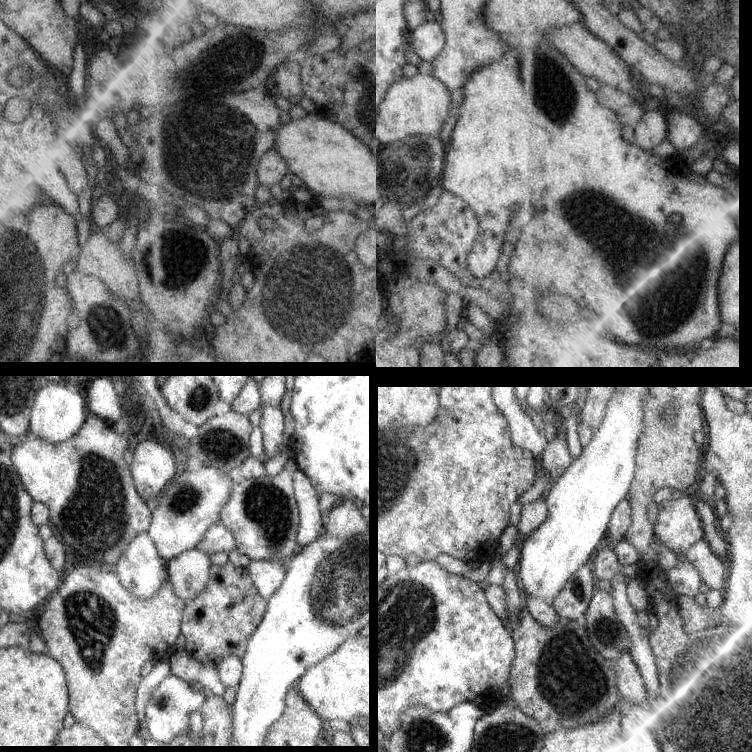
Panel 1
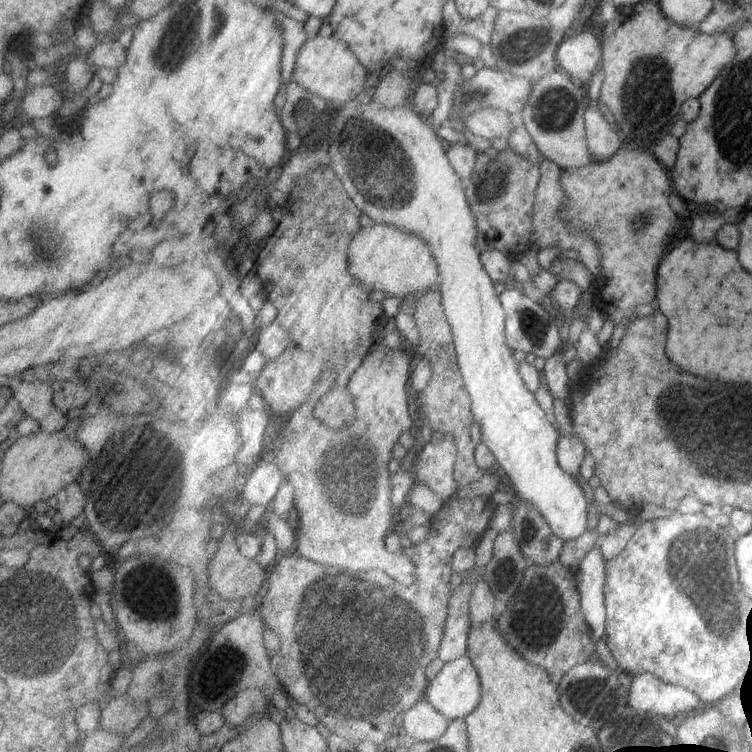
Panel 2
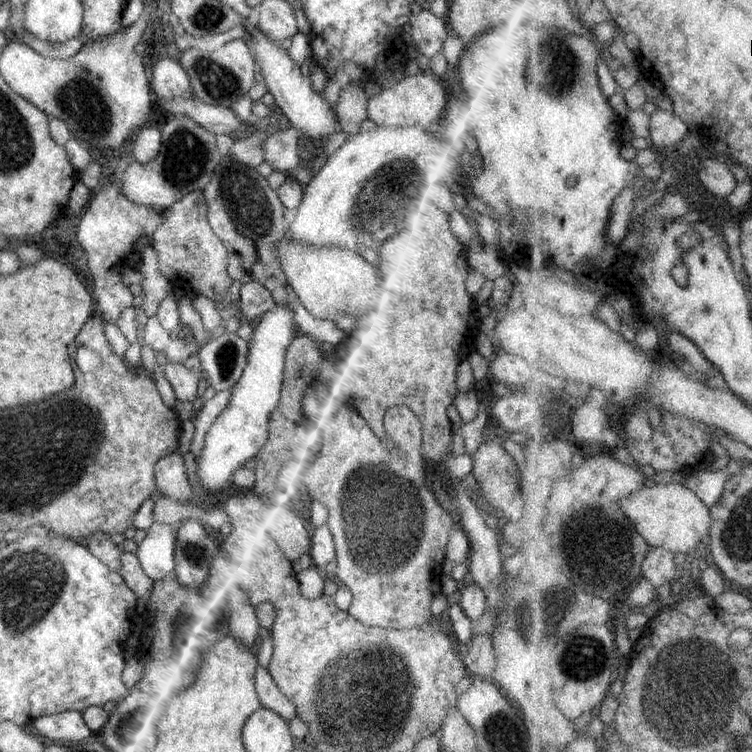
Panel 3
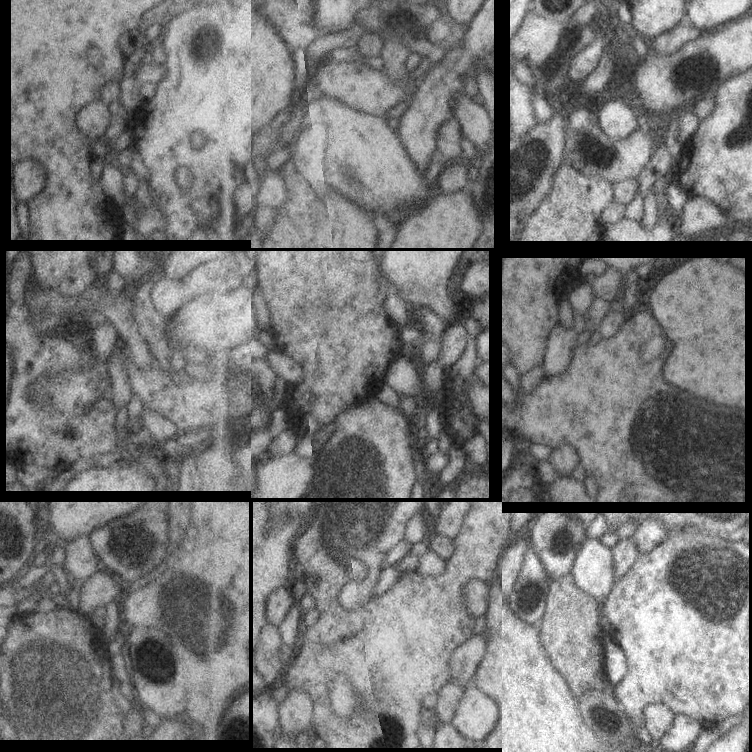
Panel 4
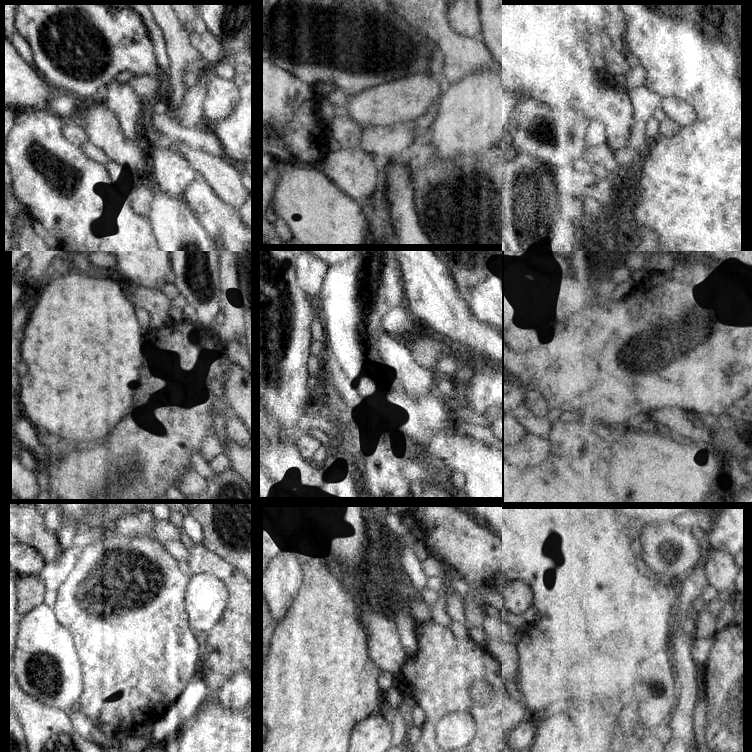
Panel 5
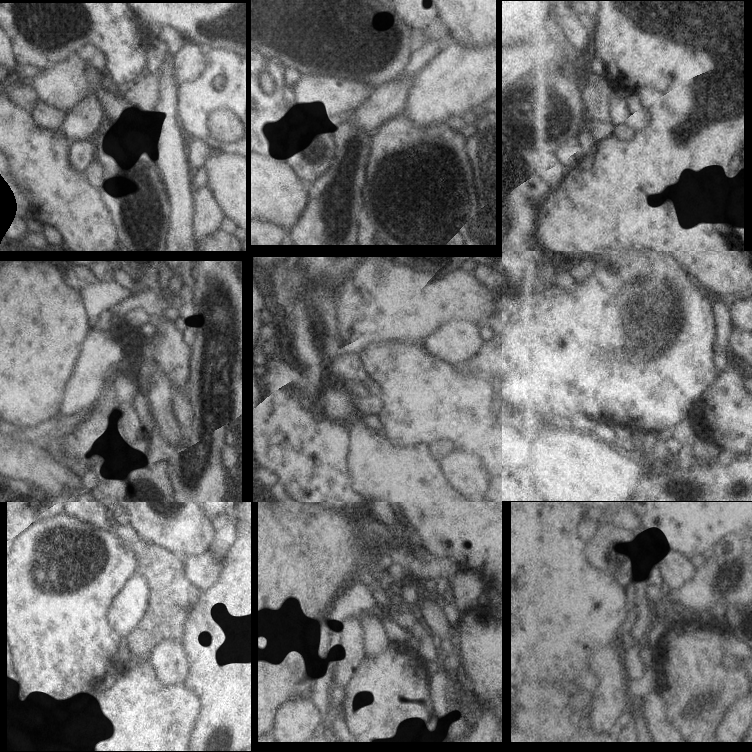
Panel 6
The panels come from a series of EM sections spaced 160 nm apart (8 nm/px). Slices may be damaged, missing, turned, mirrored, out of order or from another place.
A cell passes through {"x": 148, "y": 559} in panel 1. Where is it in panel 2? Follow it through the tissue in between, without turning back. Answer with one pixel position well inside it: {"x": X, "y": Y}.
{"x": 602, "y": 139}

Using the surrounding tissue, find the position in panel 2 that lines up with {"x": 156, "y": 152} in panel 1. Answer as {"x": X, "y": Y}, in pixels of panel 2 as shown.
{"x": 189, "y": 484}

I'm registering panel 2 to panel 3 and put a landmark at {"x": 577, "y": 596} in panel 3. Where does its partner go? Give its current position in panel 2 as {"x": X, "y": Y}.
{"x": 144, "y": 536}

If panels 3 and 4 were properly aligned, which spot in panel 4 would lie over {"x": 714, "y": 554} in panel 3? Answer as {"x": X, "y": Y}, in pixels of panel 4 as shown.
{"x": 33, "y": 548}

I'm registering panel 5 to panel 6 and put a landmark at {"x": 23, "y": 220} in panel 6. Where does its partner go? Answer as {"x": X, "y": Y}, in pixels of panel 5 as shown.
{"x": 63, "y": 250}

